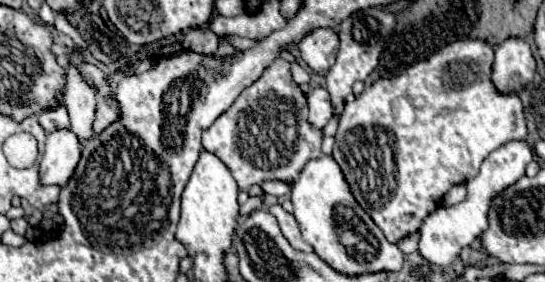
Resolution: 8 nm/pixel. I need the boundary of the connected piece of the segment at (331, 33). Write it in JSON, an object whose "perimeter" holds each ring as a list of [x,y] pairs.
{"perimeter":[[[315,28],[301,38],[299,50],[311,70],[327,72],[337,58],[339,34],[333,28]]]}

